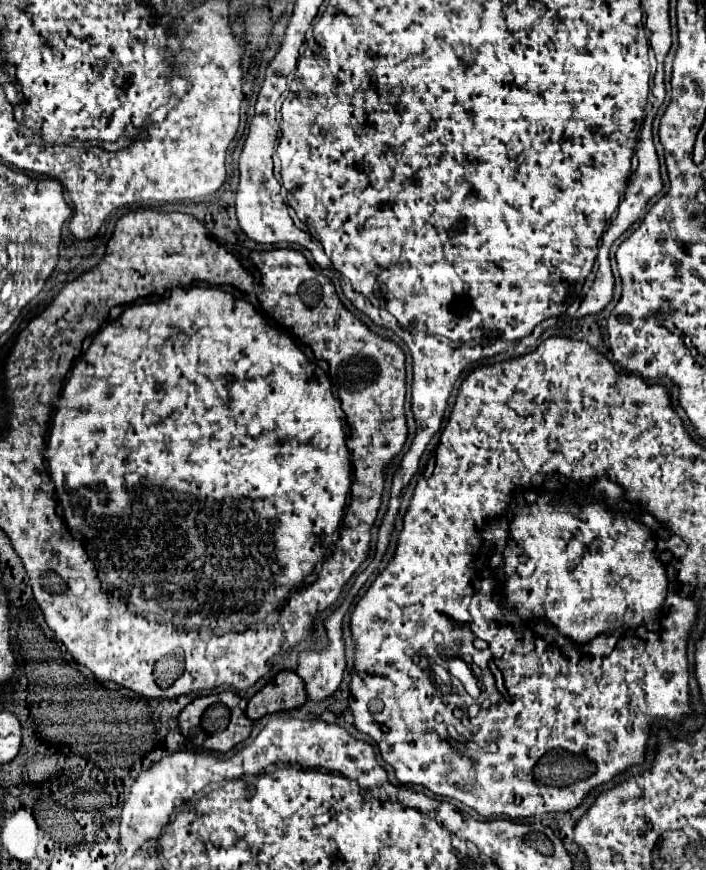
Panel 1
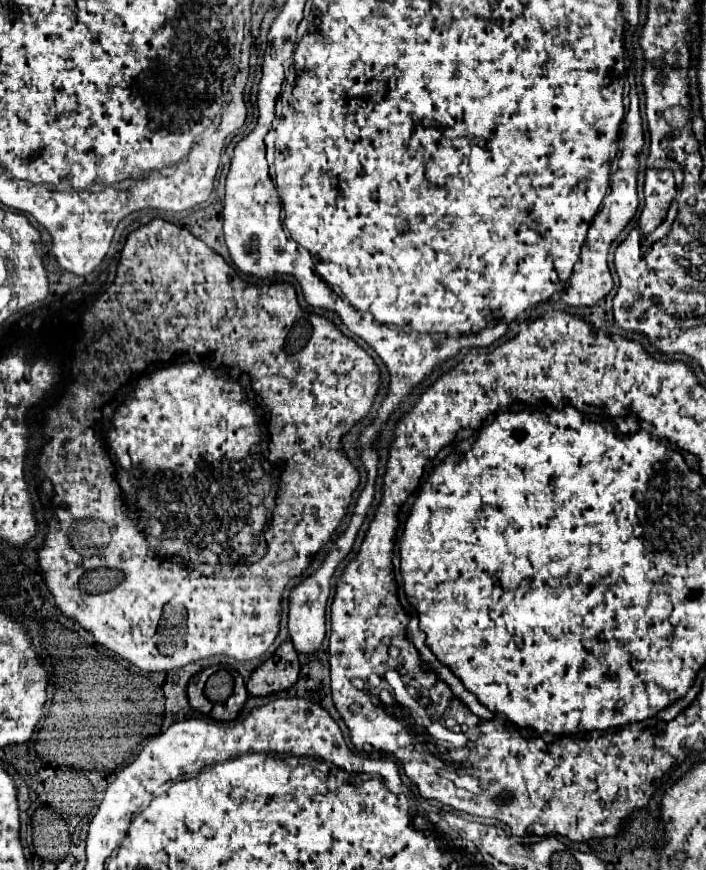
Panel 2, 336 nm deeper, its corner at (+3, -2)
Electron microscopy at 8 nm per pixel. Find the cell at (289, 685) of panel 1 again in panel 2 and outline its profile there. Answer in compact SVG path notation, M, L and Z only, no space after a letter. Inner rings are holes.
M288 640L264 664L260 664L252 672L250 680L246 682L246 688L254 696L266 696L294 686L298 680L298 674L300 674L298 654L292 642Z

